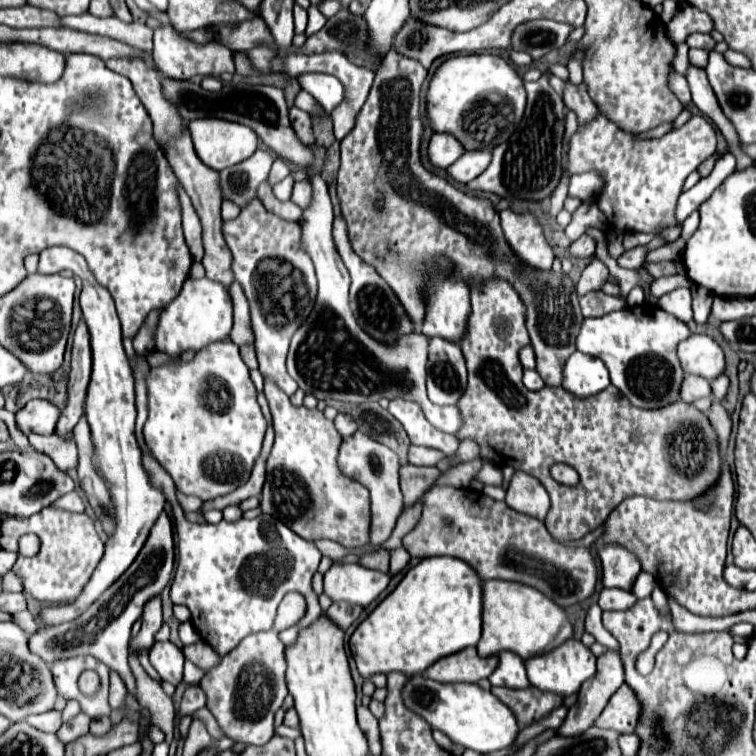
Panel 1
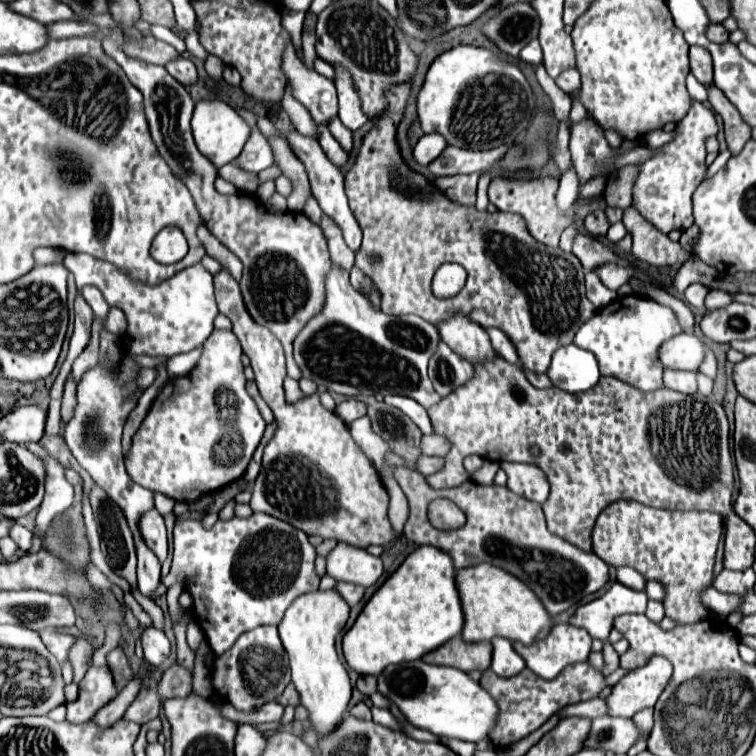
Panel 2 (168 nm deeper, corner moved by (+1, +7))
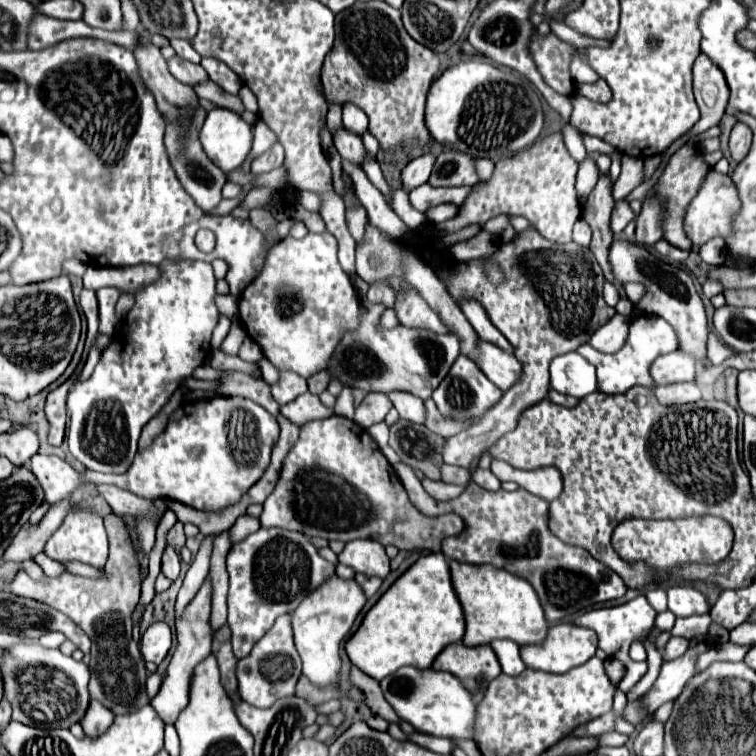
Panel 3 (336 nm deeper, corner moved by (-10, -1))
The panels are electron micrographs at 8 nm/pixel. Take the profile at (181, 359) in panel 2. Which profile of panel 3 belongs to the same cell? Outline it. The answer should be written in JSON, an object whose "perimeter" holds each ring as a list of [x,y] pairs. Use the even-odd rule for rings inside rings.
{"perimeter":[[[220,315],[219,322],[213,331],[210,341],[213,350],[216,350],[217,348],[219,349],[221,343],[229,332],[231,324],[232,322],[227,317]]]}

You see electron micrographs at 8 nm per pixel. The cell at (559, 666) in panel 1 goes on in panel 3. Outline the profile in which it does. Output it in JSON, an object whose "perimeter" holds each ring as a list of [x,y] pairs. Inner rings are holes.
{"perimeter":[[[557,623],[557,625],[549,627],[547,637],[541,643],[523,645],[521,659],[531,669],[539,669],[539,671],[547,671],[547,673],[565,673],[565,671],[589,661],[595,655],[595,651],[597,651],[595,631],[591,631],[587,627],[573,625],[573,623]]]}

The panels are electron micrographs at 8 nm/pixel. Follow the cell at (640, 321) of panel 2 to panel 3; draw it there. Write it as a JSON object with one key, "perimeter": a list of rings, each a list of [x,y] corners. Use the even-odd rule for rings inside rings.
{"perimeter":[[[641,315],[641,317],[635,317],[631,321],[627,343],[619,353],[603,355],[603,353],[595,351],[589,343],[577,347],[577,353],[583,355],[597,369],[597,391],[601,391],[605,395],[619,395],[619,393],[625,393],[627,389],[631,389],[633,385],[655,387],[653,379],[649,375],[651,363],[659,355],[667,355],[667,353],[671,353],[675,349],[677,349],[677,335],[675,335],[673,327],[665,319],[661,319],[657,315]]]}

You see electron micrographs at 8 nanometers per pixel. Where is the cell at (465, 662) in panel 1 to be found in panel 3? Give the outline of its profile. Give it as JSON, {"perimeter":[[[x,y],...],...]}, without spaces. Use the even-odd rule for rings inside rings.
{"perimeter":[[[461,641],[447,645],[447,649],[435,659],[435,671],[449,671],[463,683],[469,683],[477,689],[487,687],[499,673],[501,665],[489,645],[467,647]]]}

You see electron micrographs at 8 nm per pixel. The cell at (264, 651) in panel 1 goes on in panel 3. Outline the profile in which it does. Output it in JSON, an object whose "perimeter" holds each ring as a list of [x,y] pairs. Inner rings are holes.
{"perimeter":[[[291,615],[277,617],[275,625],[253,647],[249,657],[243,657],[237,665],[241,699],[255,705],[255,707],[271,707],[271,703],[275,703],[275,699],[293,695],[299,675],[301,675],[301,659],[299,659],[299,653],[293,645]]]}

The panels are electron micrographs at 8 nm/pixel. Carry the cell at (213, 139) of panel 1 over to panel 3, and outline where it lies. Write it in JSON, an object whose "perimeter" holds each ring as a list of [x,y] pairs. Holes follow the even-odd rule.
{"perimeter":[[[215,107],[207,113],[199,131],[199,141],[207,157],[223,171],[231,173],[243,165],[251,151],[251,125],[237,113]]]}

